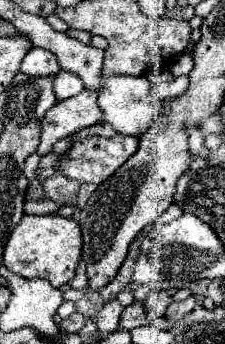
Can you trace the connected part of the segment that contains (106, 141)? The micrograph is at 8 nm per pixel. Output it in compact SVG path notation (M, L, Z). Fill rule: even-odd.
M94 135L94 137L88 137L88 139L80 139L80 141L74 143L74 147L68 151L68 155L64 155L58 161L56 171L62 173L68 179L78 181L78 183L96 183L96 185L100 185L122 163L126 163L130 155L136 153L138 145L138 137L130 137L130 135L114 135L114 137L96 137Z

